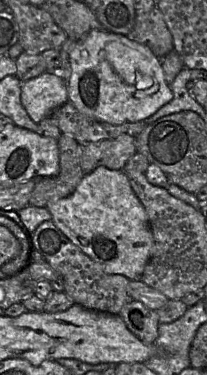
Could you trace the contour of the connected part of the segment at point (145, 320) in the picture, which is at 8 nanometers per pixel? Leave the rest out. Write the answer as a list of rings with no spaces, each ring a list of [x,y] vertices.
[[[133,300],[122,307],[119,316],[127,328],[143,343],[155,343],[160,324],[157,311],[148,309],[141,302]]]

